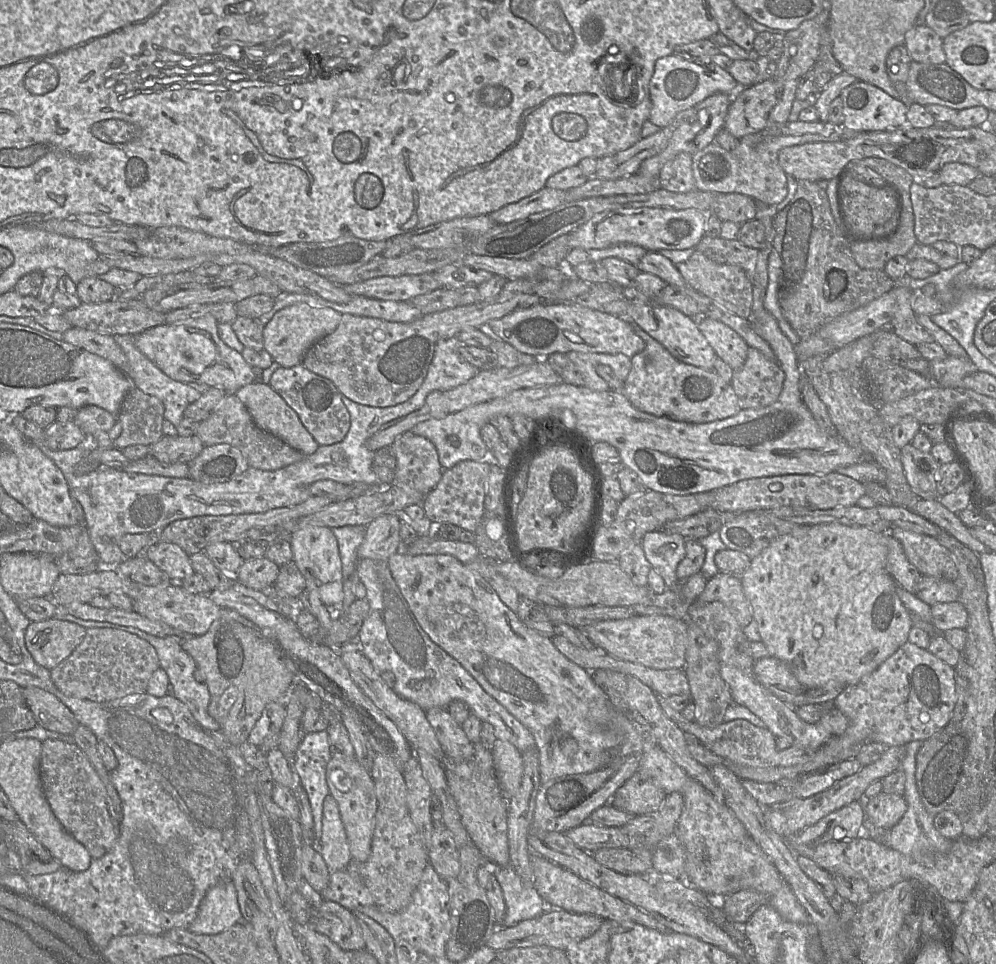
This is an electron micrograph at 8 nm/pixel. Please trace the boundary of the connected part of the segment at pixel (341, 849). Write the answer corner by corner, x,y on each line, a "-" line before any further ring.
330,794
323,802
322,831
318,840
318,851
330,873
344,870
352,860
338,804

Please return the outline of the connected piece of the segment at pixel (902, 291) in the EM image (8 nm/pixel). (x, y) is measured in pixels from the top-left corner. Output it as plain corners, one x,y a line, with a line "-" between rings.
895,287
897,302
888,328
897,336
913,345
934,342
931,334
917,321
911,307
914,290
908,287

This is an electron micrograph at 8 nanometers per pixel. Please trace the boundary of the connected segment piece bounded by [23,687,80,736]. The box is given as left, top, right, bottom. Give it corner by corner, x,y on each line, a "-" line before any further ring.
26,687
23,688
23,694
37,725
44,729
71,736
80,725
68,707
50,692

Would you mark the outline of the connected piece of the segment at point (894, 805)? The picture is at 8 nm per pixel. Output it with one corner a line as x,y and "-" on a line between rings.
881,791
866,800
865,814
875,826
890,829
899,822
906,808
907,805
903,796

